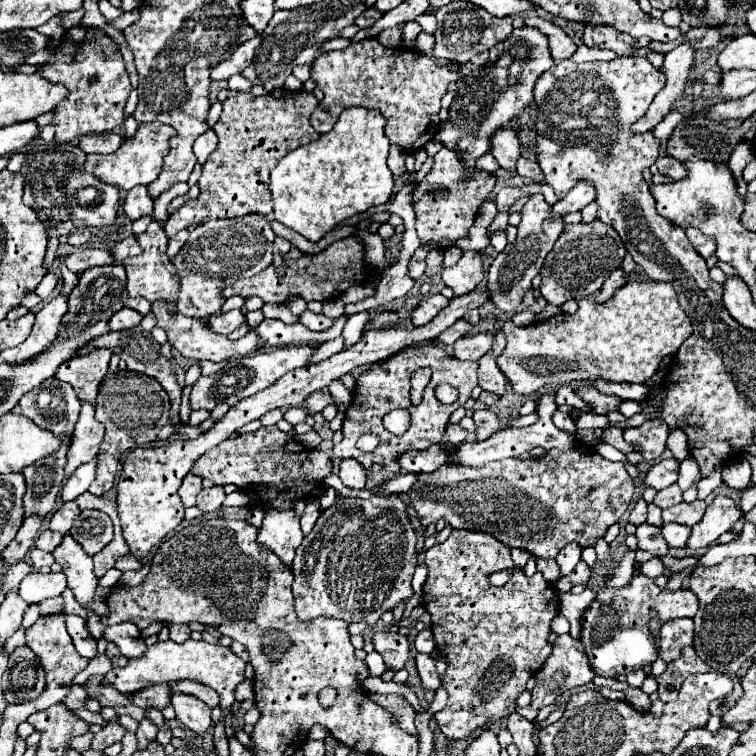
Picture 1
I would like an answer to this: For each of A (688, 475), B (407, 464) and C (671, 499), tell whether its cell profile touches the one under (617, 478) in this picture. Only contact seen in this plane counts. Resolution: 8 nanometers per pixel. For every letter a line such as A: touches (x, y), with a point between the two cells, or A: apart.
A: apart
B: touches (431, 471)
C: apart

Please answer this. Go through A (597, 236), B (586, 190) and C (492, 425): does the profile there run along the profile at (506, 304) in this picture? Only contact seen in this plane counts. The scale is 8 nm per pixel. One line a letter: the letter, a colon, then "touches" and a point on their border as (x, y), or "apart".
A: touches (551, 249)
B: touches (553, 215)
C: apart

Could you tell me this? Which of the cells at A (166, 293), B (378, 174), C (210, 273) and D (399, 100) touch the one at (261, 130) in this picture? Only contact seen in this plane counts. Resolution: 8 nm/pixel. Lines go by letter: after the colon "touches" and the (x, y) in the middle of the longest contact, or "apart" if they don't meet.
A: touches (165, 231)
B: touches (276, 165)
C: touches (234, 217)
D: touches (310, 122)

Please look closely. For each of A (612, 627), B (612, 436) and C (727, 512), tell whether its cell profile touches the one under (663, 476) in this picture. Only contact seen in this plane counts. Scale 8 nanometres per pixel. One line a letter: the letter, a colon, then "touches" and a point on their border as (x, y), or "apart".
A: apart
B: apart
C: apart

